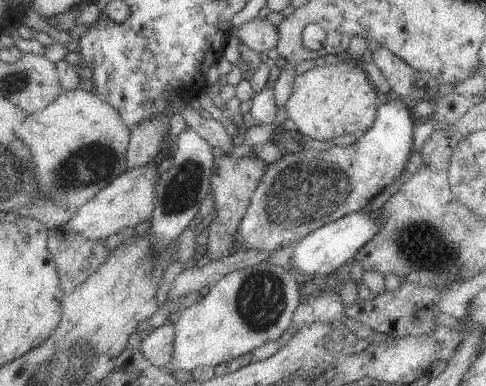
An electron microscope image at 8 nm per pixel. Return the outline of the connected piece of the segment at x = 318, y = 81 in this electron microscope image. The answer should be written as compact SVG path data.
M355 60L314 67L296 75L291 85L292 94L284 106L288 118L297 125L297 131L315 140L332 140L343 134L365 134L373 126L376 107L382 100L365 69Z

